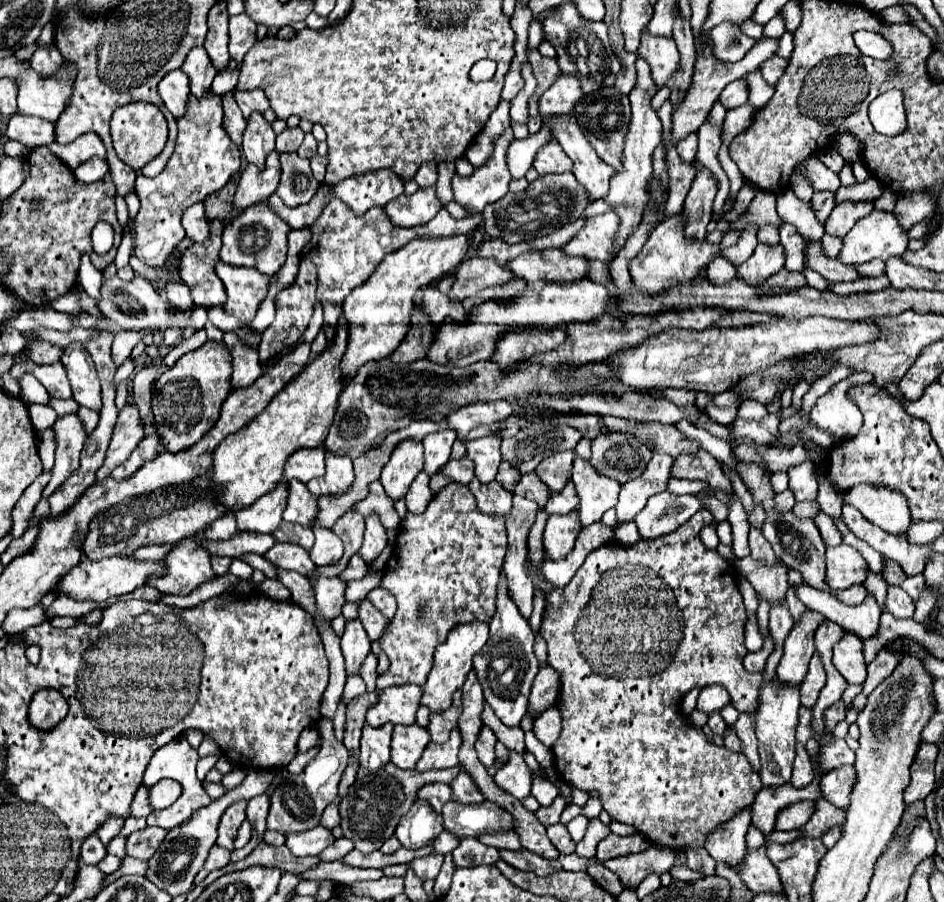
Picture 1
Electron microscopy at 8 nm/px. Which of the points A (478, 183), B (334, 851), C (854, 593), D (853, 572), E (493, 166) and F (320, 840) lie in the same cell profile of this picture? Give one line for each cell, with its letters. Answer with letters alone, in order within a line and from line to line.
A E
B
C
D
F

